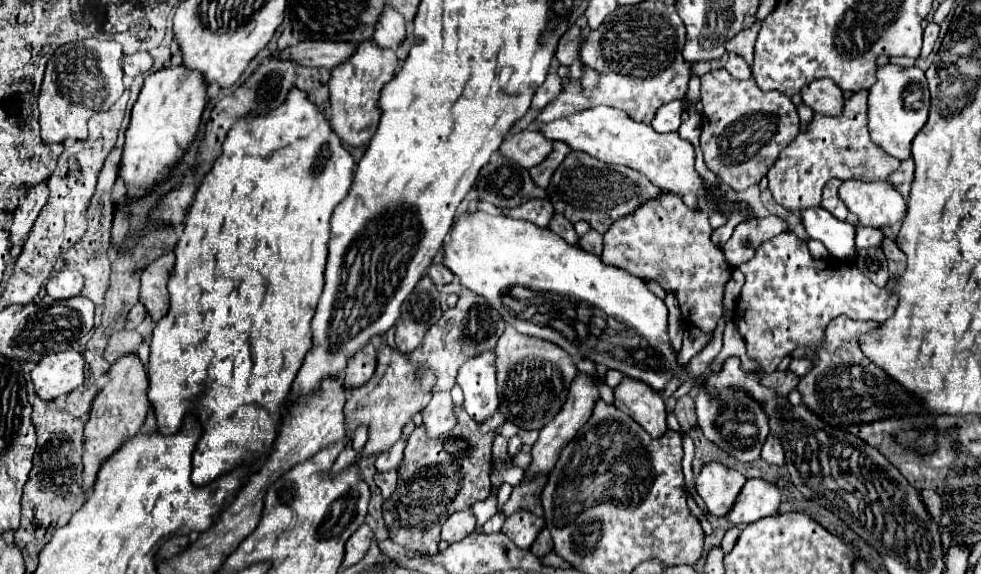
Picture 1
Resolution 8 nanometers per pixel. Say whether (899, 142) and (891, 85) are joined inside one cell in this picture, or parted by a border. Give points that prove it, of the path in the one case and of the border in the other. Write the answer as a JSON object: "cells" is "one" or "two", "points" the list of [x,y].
{"cells":"one","points":[[886,114]]}

